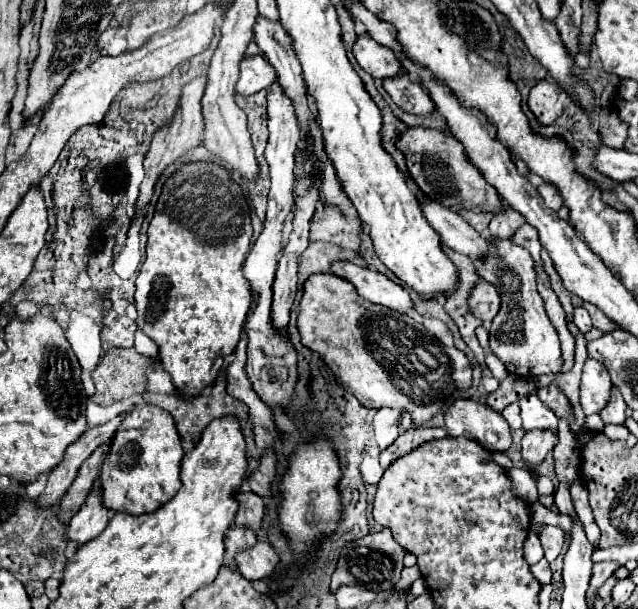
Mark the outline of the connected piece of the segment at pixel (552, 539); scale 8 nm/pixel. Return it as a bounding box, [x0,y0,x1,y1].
[539,525,565,563]

